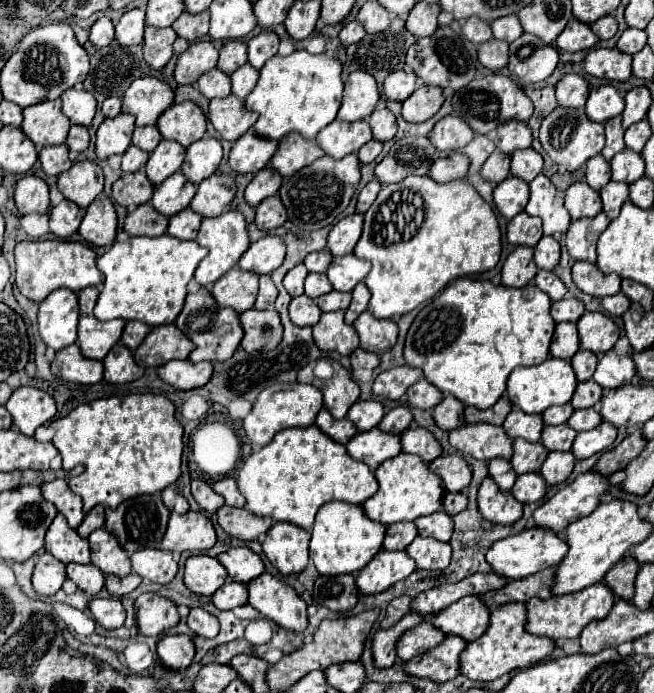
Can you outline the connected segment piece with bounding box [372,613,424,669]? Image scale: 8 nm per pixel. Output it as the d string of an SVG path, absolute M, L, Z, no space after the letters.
M408 613L404 619L400 619L394 627L388 629L380 629L376 631L376 635L372 637L372 657L374 657L374 665L378 669L386 669L394 665L396 659L396 641L402 635L402 631L406 631L408 627L414 627L418 623L422 623L424 619L420 619L420 615Z

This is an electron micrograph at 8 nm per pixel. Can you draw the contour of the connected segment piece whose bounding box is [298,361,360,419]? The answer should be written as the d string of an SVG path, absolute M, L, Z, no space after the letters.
M334 361L334 377L330 381L322 381L322 379L314 377L312 363L306 365L298 373L298 381L316 385L324 393L324 407L332 413L334 419L346 417L346 413L352 407L352 403L356 403L358 397L360 397L358 383L352 379L350 371L344 369L338 361Z

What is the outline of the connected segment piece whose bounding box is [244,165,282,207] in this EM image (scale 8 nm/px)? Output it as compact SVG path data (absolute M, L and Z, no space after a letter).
M268 165L268 167L264 167L262 171L258 171L258 173L254 175L254 179L248 183L244 197L246 197L246 201L248 201L252 207L256 207L256 205L258 205L260 201L264 201L266 197L276 195L278 189L280 189L280 185L282 185L282 177L278 175L278 171L274 171L274 169Z

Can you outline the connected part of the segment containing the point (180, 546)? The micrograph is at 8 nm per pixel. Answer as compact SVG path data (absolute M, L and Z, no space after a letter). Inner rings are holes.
M188 511L184 515L172 513L160 549L182 551L208 551L216 543L216 531L212 521L200 511Z

